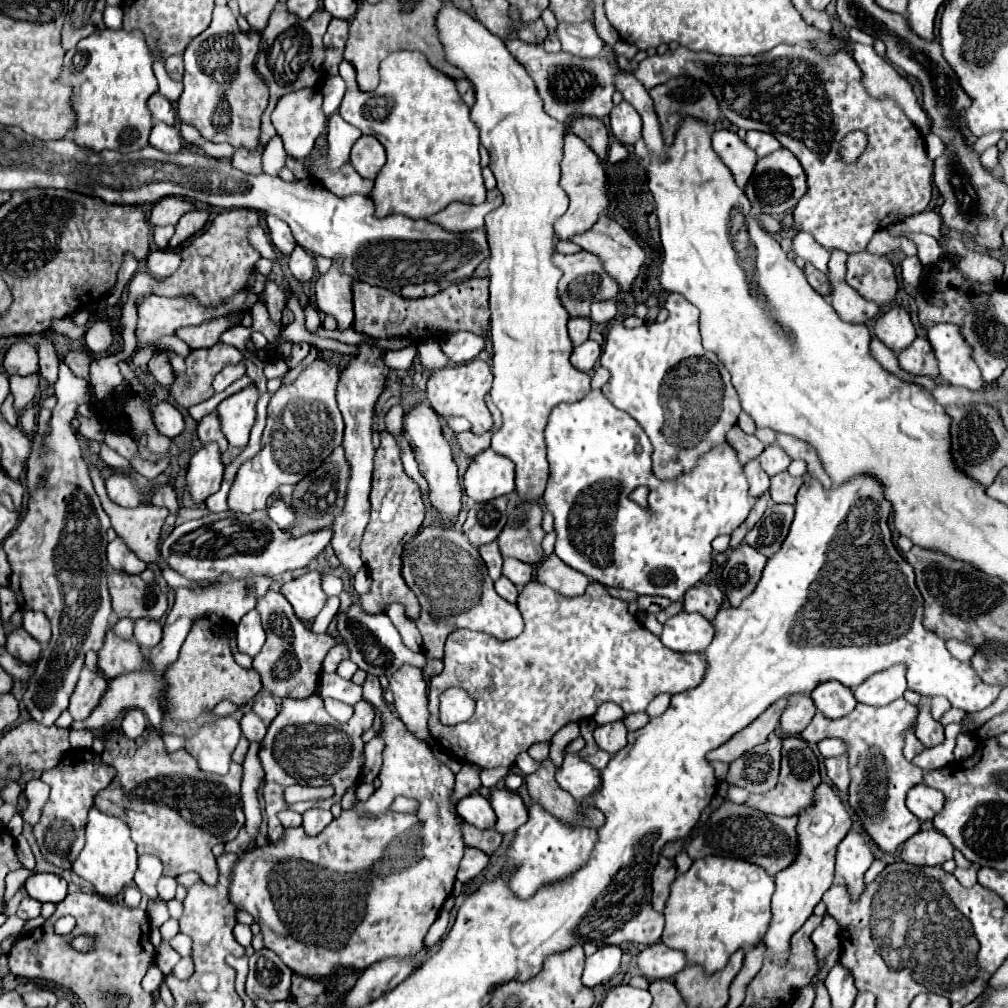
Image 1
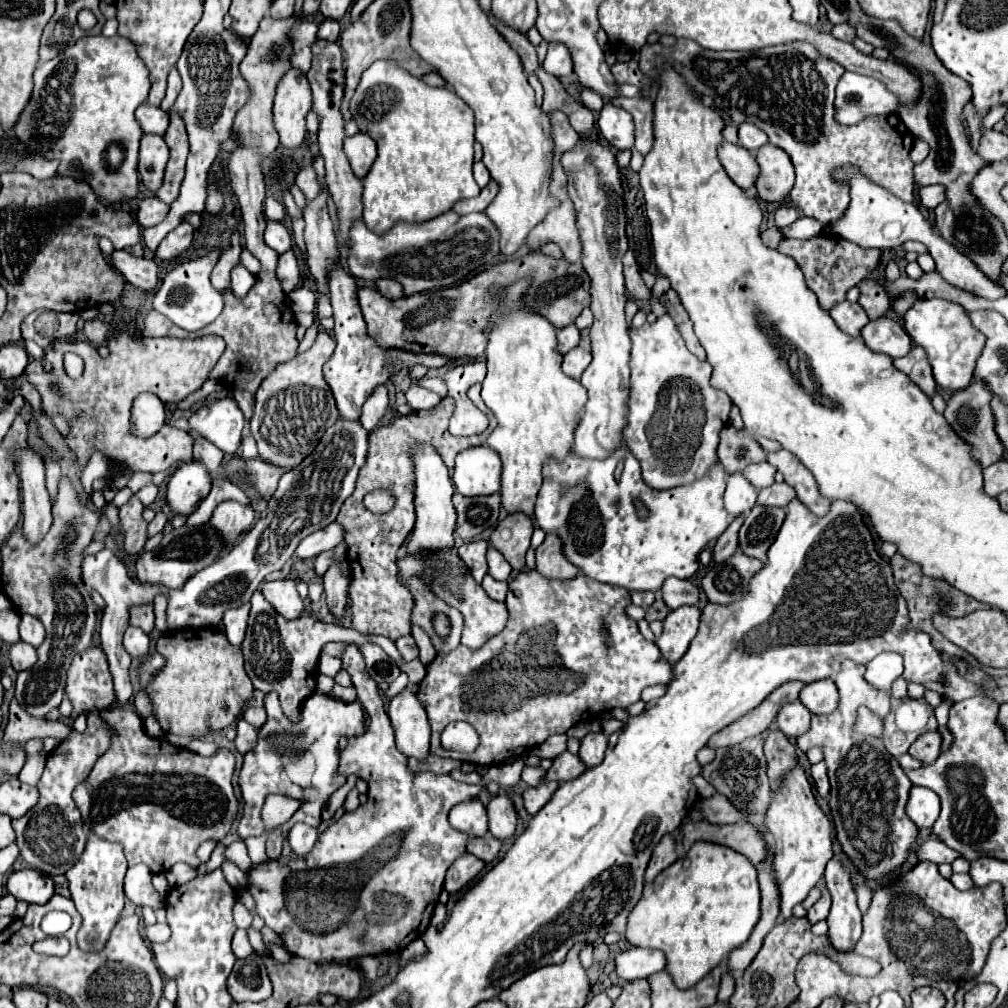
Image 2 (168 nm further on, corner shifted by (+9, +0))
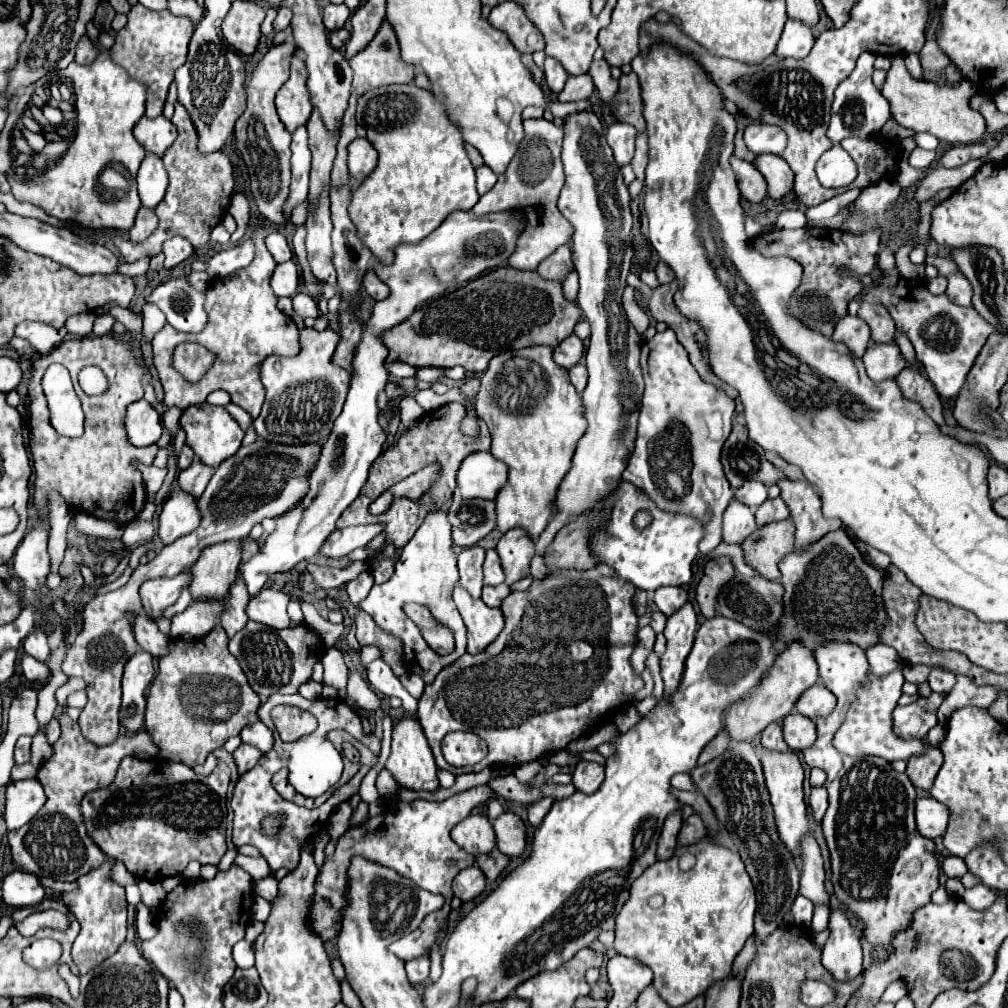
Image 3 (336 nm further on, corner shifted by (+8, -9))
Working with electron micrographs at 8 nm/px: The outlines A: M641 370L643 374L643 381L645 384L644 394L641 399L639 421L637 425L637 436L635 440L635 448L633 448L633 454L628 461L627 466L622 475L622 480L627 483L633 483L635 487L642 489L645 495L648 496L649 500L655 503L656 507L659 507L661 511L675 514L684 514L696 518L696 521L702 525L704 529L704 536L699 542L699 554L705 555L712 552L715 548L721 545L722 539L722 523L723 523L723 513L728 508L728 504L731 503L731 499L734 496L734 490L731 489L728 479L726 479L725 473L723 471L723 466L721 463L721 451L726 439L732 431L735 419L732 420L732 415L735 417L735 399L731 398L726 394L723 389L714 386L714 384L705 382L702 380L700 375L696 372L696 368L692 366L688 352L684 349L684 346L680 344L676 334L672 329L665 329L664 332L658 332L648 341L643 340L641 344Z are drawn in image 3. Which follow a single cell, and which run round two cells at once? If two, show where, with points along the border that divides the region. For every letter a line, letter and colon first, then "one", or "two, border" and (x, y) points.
A: one

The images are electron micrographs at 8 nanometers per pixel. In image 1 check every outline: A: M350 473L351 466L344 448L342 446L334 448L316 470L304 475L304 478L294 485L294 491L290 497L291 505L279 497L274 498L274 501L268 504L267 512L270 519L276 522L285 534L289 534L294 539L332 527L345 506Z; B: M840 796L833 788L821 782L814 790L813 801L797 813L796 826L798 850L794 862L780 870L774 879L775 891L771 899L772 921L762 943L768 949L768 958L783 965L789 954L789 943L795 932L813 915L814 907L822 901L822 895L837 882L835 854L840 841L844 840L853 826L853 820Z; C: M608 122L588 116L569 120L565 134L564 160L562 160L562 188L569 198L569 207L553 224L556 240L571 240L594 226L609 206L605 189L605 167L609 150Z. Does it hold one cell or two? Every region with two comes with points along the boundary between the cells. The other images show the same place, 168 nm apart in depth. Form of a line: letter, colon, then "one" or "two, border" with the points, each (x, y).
A: two, border (291, 505), (294, 522), (283, 529)
B: one
C: two, border (568, 130), (580, 137), (603, 162)

